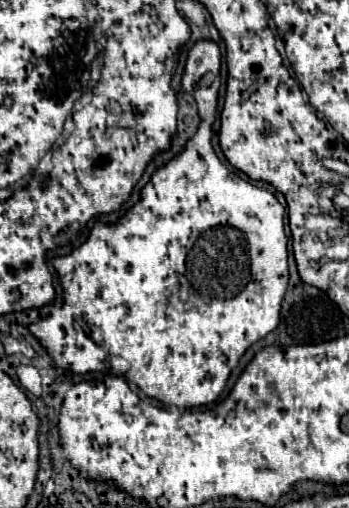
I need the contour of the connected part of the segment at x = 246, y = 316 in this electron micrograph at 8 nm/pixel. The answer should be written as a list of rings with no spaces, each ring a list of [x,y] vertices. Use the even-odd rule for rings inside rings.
[[[198,41],[192,47],[192,51],[188,53],[182,87],[186,93],[192,93],[198,105],[198,113],[202,121],[200,121],[196,135],[186,143],[184,153],[174,157],[168,165],[160,167],[152,175],[148,185],[142,189],[140,201],[116,225],[96,223],[84,245],[74,249],[70,255],[56,257],[52,261],[52,265],[58,271],[62,289],[64,289],[64,305],[60,311],[54,311],[48,319],[42,319],[30,325],[30,333],[40,339],[40,343],[48,349],[52,361],[58,367],[68,369],[72,373],[90,373],[90,371],[102,371],[106,369],[106,365],[110,365],[110,369],[114,369],[118,375],[124,375],[128,381],[138,385],[148,397],[158,399],[164,405],[174,405],[174,407],[200,407],[200,405],[206,405],[218,399],[232,369],[238,365],[244,351],[254,341],[266,337],[270,331],[276,329],[280,321],[280,303],[288,289],[288,263],[286,263],[288,261],[288,249],[286,249],[288,239],[284,233],[284,207],[278,203],[278,199],[270,191],[256,187],[254,183],[242,179],[240,175],[224,167],[212,149],[212,123],[216,119],[216,105],[218,105],[218,91],[220,91],[220,59],[222,55],[214,41]],[[244,259],[250,261],[250,281],[246,287],[244,287]]]

